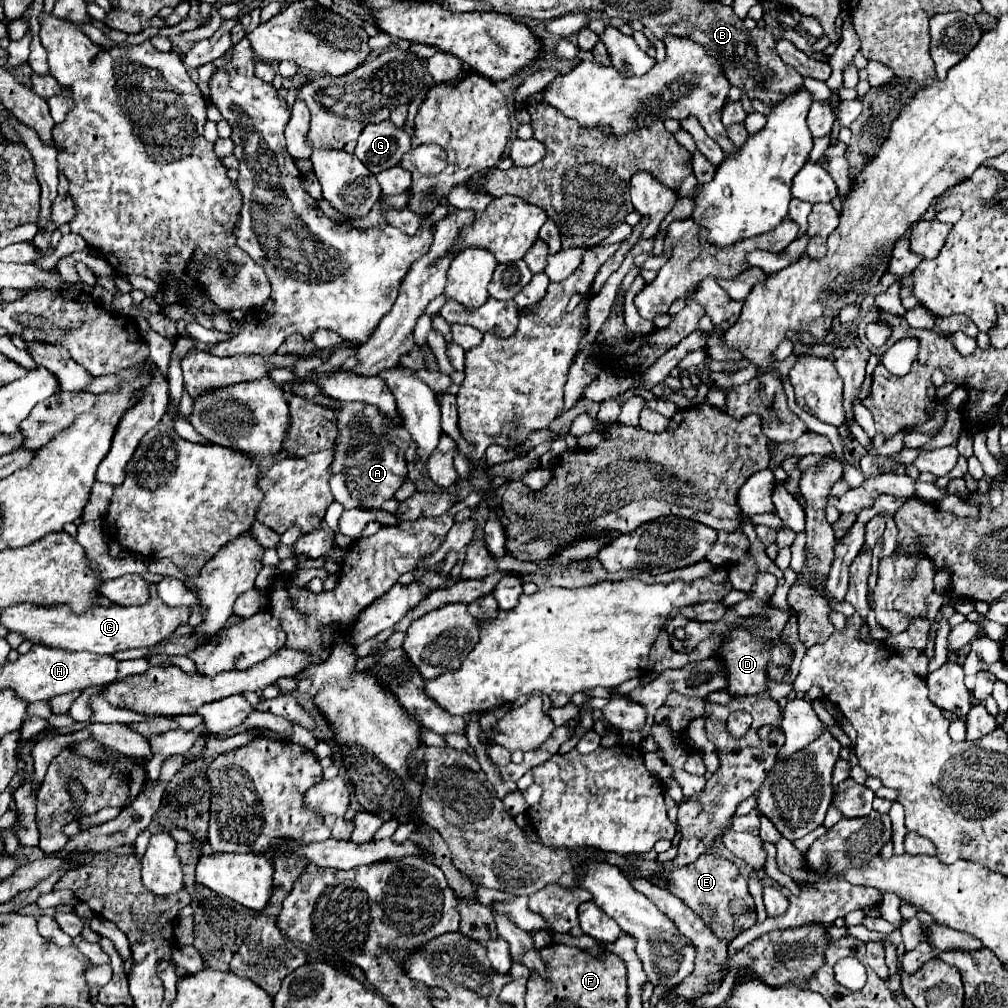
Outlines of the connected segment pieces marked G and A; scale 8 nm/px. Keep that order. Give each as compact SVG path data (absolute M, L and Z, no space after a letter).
M380 121L368 123L362 129L354 155L376 175L398 165L410 147L412 143L406 131L400 131L390 121Z
M342 403L340 411L338 411L338 431L340 435L336 437L336 443L334 443L334 461L332 461L332 471L330 471L330 487L332 487L332 495L338 503L344 505L344 509L366 509L366 511L378 511L380 505L384 501L390 501L394 499L396 491L402 487L402 483L408 479L408 467L406 467L406 459L404 459L404 453L406 449L410 447L410 435L408 431L404 431L404 427L388 427L388 419L384 419L384 415L380 415L380 411L376 411L376 407L364 407L364 403Z

